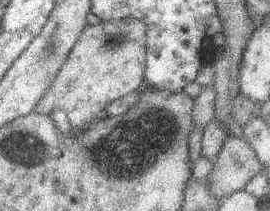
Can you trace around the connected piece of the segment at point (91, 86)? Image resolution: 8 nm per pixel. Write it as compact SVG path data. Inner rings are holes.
M132 17L101 21L97 25L87 24L68 60L58 71L54 86L41 98L34 111L50 114L52 110L60 108L68 114L68 120L74 128L82 128L111 102L142 90L147 63L147 30L144 23Z

